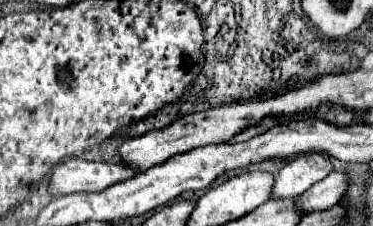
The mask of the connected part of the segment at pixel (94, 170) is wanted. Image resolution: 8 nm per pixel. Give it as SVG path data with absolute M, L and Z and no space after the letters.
M70 158L54 168L50 194L64 196L74 192L100 192L132 176L136 176L136 172L132 172L124 164L104 164Z

